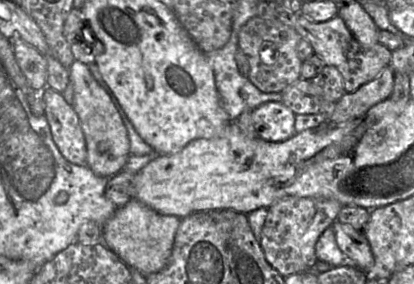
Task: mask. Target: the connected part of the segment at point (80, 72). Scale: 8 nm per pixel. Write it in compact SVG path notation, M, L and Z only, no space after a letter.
M75 60L68 70L74 91L72 107L79 118L86 141L86 165L96 175L111 177L122 170L131 155L127 129L110 97L95 80L88 65Z

